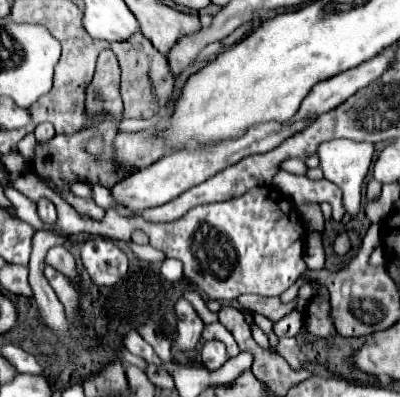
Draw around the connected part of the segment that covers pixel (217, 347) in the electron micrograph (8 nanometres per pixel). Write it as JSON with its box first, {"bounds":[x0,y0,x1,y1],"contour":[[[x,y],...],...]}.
{"bounds":[203,340,229,372],"contour":[[[219,340],[205,342],[205,346],[203,346],[203,364],[205,364],[207,370],[213,372],[213,370],[221,368],[227,360],[229,360],[229,354],[227,354],[223,342],[219,342]]]}

